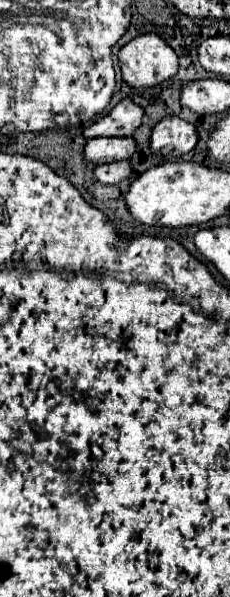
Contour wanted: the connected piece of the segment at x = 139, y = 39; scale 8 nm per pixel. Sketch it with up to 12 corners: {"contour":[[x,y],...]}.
{"contour":[[156,33],[118,53],[122,79],[136,89],[178,71],[178,55]]}

